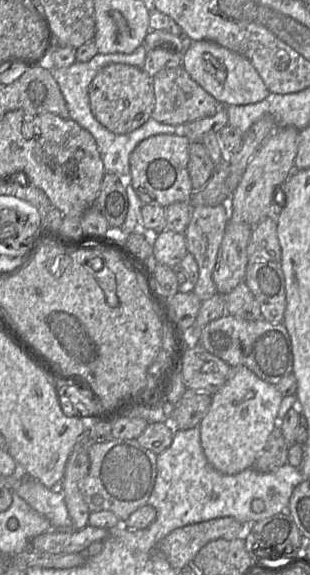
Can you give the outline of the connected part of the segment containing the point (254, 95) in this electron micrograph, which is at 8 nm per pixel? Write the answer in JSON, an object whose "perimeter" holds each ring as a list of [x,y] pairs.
{"perimeter":[[[193,41],[183,54],[181,66],[198,85],[223,106],[254,104],[270,94],[247,58],[211,41]]]}

